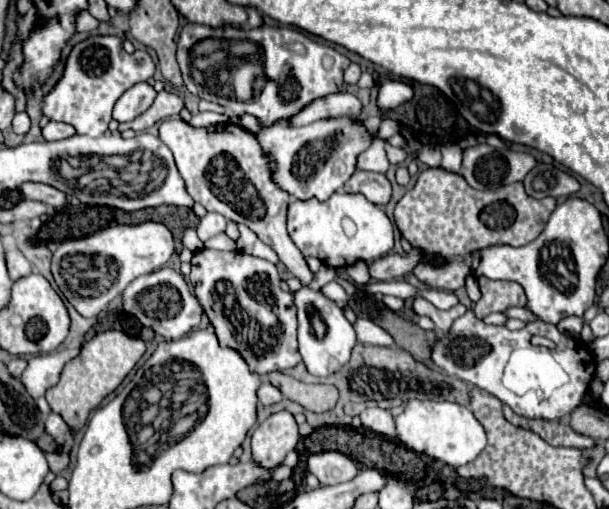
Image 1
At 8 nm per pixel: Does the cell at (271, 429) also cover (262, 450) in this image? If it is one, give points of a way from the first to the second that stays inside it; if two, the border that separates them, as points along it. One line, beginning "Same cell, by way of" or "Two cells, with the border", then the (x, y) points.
Same cell, by way of (272, 439)

